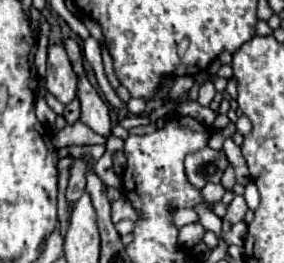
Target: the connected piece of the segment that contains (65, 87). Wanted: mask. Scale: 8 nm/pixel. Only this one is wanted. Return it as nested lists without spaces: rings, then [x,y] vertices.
[[[62,45],[48,47],[48,75],[46,89],[64,105],[68,105],[76,97],[78,77],[70,65],[70,59]]]

